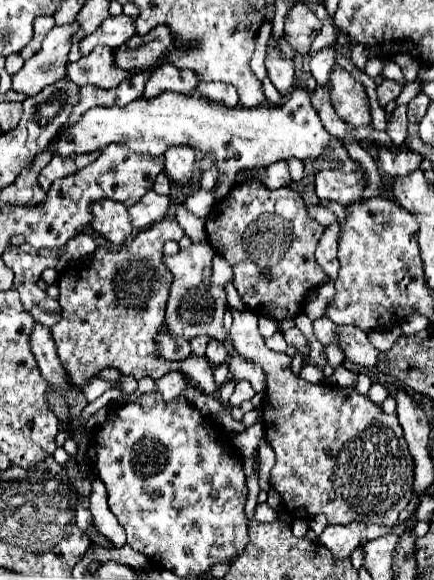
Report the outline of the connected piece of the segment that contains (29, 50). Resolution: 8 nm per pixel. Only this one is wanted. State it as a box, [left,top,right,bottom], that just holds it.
[21,17,55,59]

